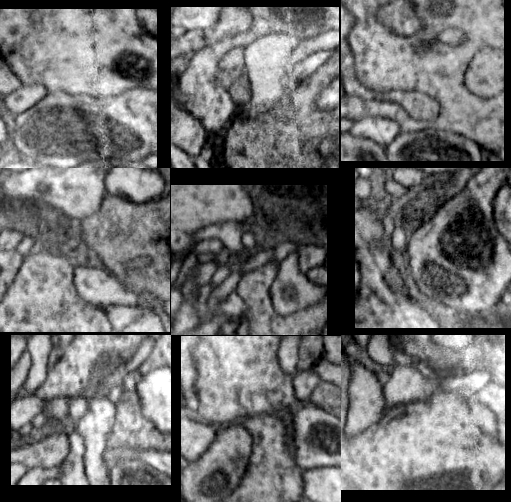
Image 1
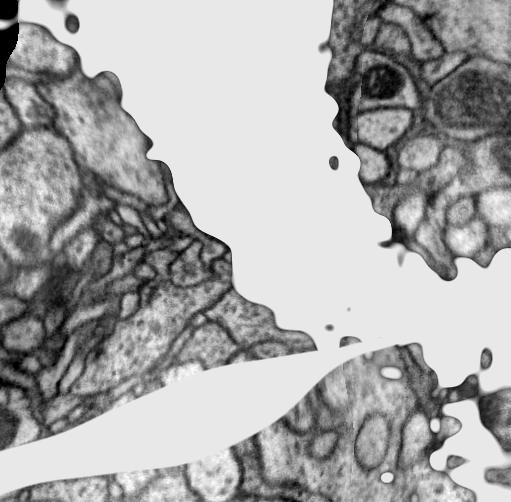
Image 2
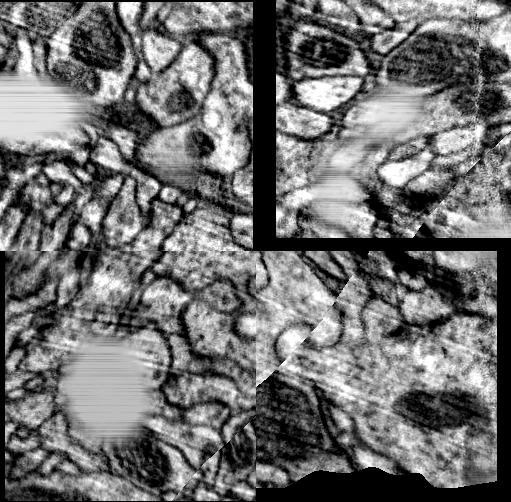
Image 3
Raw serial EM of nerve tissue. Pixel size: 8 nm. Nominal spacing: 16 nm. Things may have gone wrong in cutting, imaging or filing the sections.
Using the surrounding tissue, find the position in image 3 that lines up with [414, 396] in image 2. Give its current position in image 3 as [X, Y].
[362, 282]

